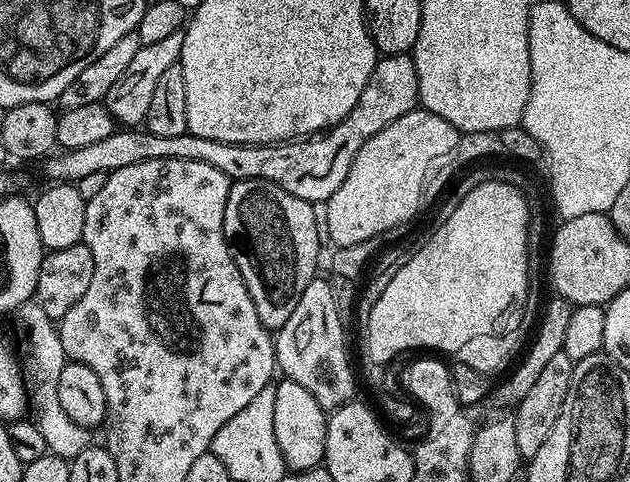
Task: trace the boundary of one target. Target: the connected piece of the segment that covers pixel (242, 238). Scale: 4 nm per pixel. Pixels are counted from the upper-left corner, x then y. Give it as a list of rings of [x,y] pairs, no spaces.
[[[267,180],[233,182],[230,185],[229,195],[227,196],[227,208],[223,212],[223,232],[225,233],[225,239],[229,245],[231,256],[235,260],[235,268],[239,268],[239,276],[243,276],[243,284],[251,296],[251,304],[255,304],[255,312],[259,314],[259,320],[271,332],[280,330],[283,324],[287,324],[287,316],[291,316],[291,312],[295,312],[295,304],[299,304],[299,296],[303,296],[303,288],[307,288],[307,284],[313,281],[315,275],[318,273],[317,253],[323,249],[323,243],[319,238],[319,230],[316,228],[313,203],[307,200],[299,200],[295,196],[291,196],[291,192],[279,188],[279,184],[271,184]]]

